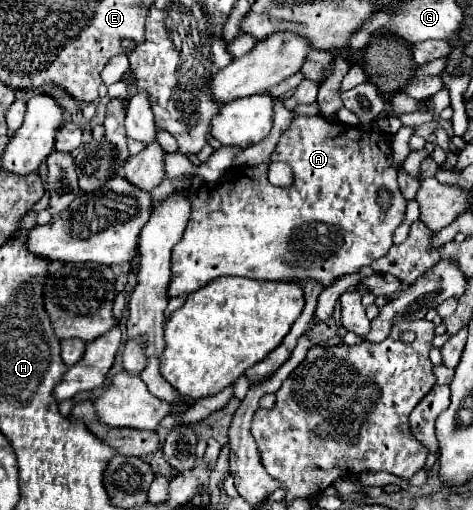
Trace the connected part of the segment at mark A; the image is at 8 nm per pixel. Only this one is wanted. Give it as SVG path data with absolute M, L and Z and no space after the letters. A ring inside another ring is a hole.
M296 116L292 120L290 128L284 130L284 134L280 136L274 152L270 154L270 162L286 162L292 168L292 172L294 172L292 186L278 188L278 186L270 184L268 182L268 164L264 162L264 164L258 164L258 166L230 168L216 182L204 182L198 192L190 192L192 216L190 216L190 222L186 226L186 232L184 232L182 240L172 250L172 284L170 284L168 296L180 296L180 294L196 292L198 288L206 286L210 280L214 280L218 276L246 276L246 278L254 278L254 280L298 280L298 282L306 282L306 280L312 278L312 280L320 282L322 286L330 286L336 278L340 278L344 274L358 272L362 266L370 266L374 260L382 258L392 248L392 244L394 244L392 242L394 230L406 218L406 198L400 194L400 190L396 186L398 168L394 164L394 150L392 150L390 140L386 138L386 134L376 132L376 130L362 130L360 126L348 126L348 124L342 124L338 120L330 122L324 116ZM380 186L388 188L394 194L386 214L380 210L380 206L376 202L376 192L378 192Z

